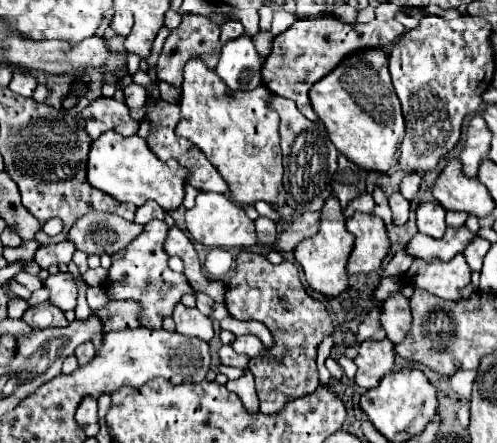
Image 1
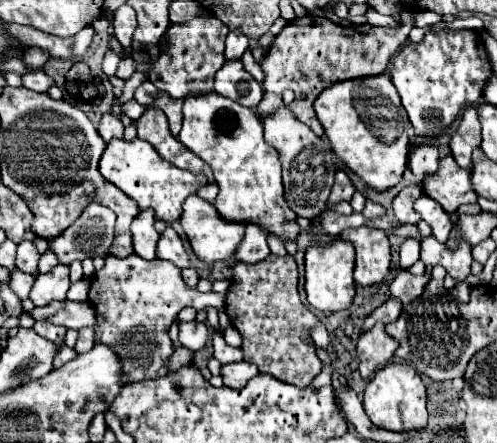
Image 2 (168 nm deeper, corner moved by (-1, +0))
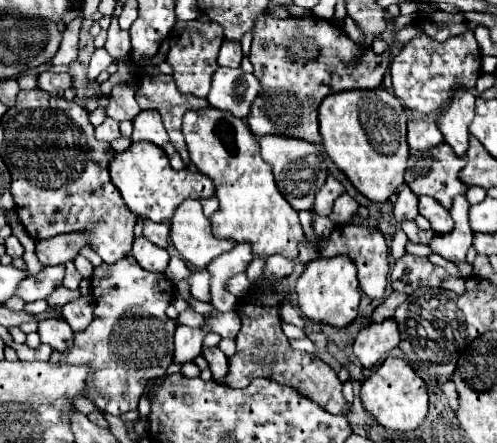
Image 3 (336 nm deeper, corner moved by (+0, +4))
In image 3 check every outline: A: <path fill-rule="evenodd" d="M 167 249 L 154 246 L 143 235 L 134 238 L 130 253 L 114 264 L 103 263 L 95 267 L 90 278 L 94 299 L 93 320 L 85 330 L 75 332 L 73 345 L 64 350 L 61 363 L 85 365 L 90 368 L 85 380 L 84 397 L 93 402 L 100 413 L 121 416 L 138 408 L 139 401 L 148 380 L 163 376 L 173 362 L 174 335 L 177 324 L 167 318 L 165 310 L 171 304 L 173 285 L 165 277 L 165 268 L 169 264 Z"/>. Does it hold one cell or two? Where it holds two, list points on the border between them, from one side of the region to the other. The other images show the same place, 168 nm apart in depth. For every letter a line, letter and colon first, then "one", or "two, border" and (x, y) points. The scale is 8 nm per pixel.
A: two, border (130, 253), (144, 269), (163, 273)

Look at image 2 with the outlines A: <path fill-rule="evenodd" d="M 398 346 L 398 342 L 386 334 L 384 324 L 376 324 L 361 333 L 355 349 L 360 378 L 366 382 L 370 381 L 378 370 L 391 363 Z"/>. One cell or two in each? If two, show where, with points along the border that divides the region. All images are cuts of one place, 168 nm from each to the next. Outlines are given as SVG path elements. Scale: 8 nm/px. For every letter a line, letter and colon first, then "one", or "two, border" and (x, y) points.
A: one

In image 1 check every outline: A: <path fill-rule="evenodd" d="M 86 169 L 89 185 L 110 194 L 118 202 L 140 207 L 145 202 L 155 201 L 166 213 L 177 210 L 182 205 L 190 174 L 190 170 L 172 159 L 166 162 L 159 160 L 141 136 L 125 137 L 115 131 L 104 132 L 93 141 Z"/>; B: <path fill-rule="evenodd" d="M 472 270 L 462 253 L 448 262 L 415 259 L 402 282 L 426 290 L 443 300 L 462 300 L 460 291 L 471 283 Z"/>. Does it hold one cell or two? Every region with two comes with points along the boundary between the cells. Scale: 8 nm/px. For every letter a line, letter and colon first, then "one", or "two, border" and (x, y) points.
A: one
B: one

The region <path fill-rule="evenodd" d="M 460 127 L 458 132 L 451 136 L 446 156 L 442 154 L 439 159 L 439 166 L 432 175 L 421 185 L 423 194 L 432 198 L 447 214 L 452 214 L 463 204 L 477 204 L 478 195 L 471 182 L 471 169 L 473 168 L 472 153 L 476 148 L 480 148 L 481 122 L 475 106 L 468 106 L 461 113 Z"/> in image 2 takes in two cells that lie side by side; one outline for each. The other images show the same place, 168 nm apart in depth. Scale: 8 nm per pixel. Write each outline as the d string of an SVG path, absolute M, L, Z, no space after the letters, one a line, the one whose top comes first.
M475 106L463 109L461 117L458 132L451 136L447 150L452 153L458 166L471 170L473 168L472 153L481 145L481 122Z
M444 152L439 166L421 185L423 194L432 198L447 214L452 214L463 204L477 204L478 195L471 182L471 170L458 166L451 152Z

